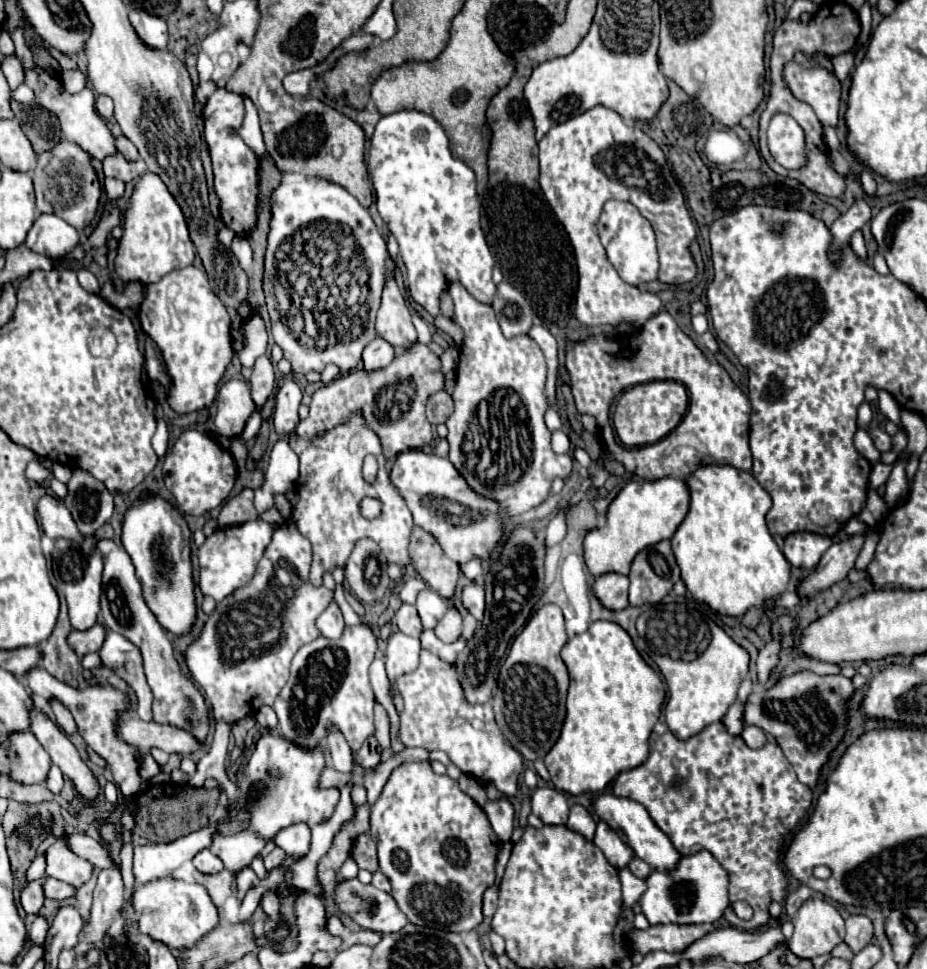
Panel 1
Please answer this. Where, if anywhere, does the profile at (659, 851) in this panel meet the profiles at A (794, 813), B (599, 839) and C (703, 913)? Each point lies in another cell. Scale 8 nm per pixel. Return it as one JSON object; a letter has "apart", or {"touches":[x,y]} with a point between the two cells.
{"A":{"touches":[650,818]},"B":{"touches":[617,835]},"C":{"touches":[669,868]}}

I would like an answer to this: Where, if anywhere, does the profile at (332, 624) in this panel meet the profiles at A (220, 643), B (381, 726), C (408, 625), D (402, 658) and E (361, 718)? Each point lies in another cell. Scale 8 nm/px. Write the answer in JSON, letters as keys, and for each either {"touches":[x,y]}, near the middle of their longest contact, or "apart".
{"A":{"touches":[316,619]},"B":"apart","C":"apart","D":"apart","E":{"touches":[333,638]}}

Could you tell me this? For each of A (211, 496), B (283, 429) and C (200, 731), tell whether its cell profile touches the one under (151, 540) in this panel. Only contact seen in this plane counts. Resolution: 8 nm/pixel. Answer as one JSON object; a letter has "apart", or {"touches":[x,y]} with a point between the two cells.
{"A":{"touches":[178,509]},"B":"apart","C":{"touches":[141,589]}}

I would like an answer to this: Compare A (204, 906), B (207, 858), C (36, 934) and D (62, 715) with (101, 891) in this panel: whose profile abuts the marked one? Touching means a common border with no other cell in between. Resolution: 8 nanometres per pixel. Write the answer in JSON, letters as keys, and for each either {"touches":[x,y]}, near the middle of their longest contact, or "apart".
{"A":{"touches":[121,908]},"B":"apart","C":"apart","D":"apart"}

